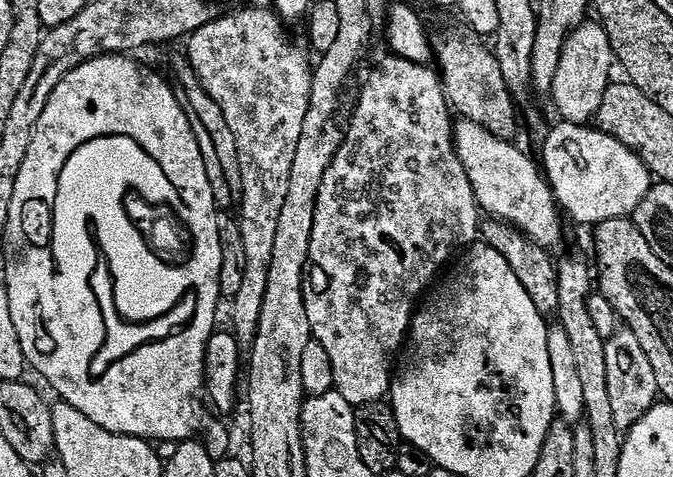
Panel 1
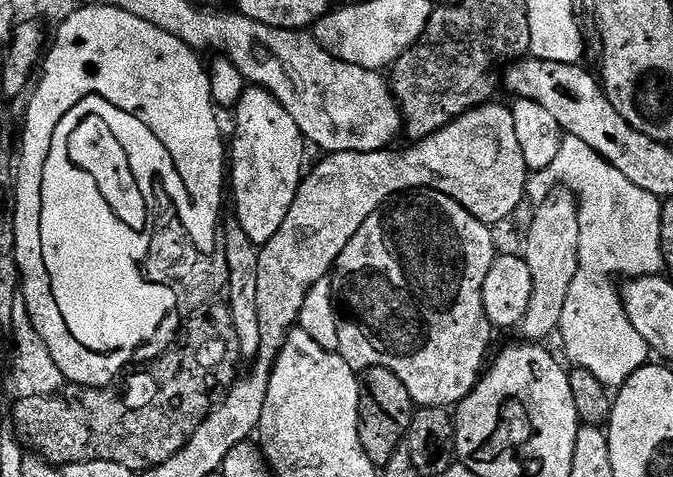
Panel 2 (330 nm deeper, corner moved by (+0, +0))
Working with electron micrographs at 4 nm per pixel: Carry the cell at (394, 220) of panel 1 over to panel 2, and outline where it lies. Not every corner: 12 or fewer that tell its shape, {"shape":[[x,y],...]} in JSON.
{"shape":[[427,190],[330,276],[340,357],[459,406],[494,335],[493,229]]}

